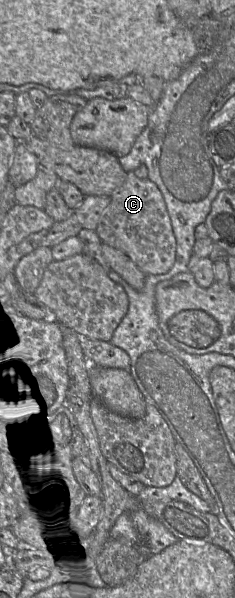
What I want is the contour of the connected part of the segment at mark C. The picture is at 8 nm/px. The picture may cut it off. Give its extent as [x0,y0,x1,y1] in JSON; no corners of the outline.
[95,171,176,275]

